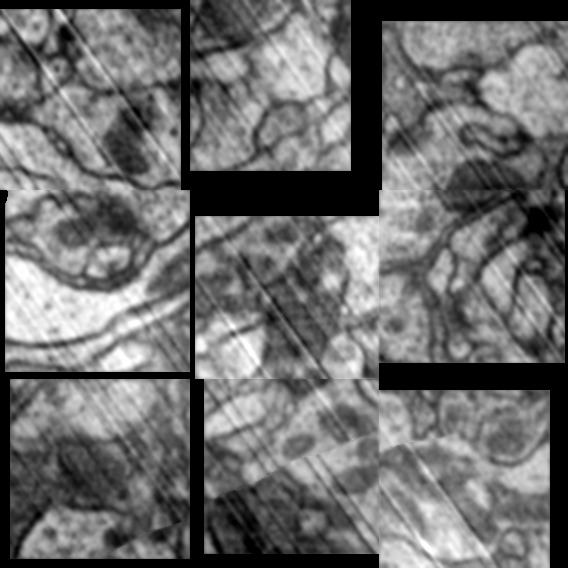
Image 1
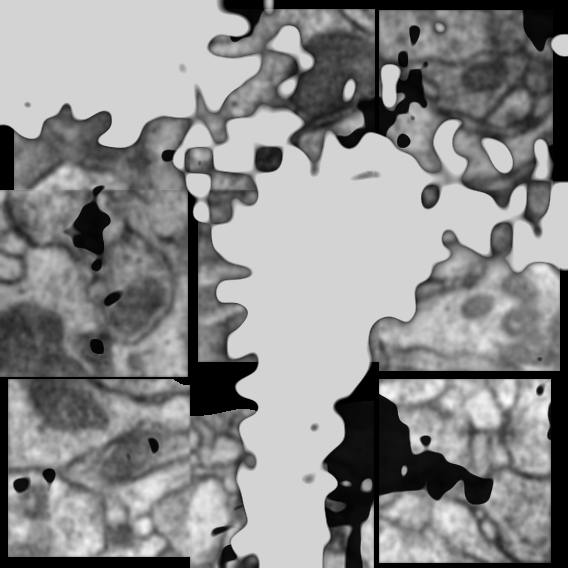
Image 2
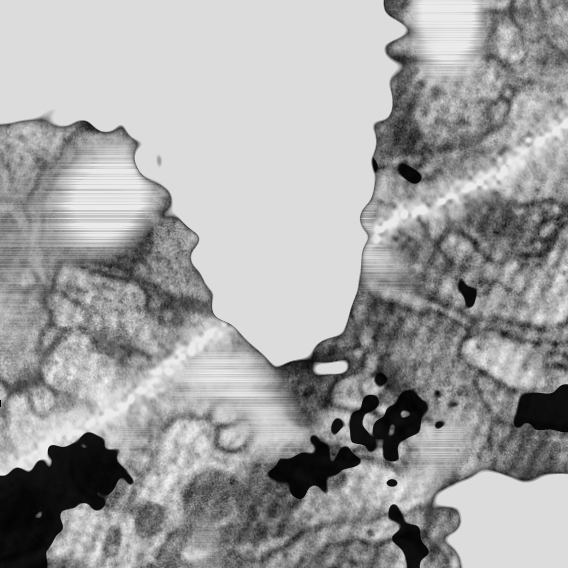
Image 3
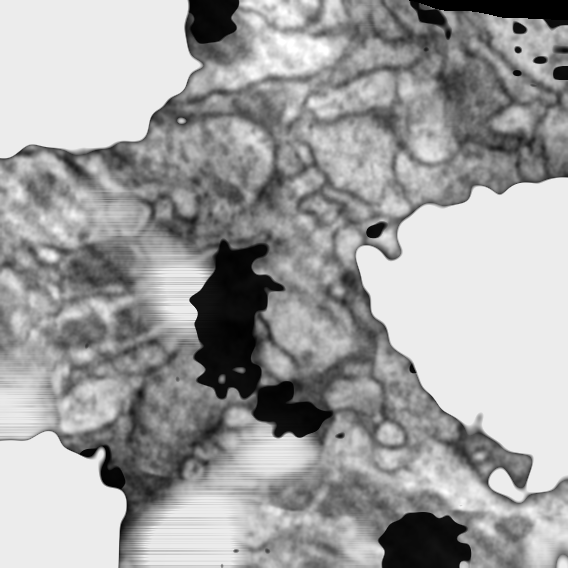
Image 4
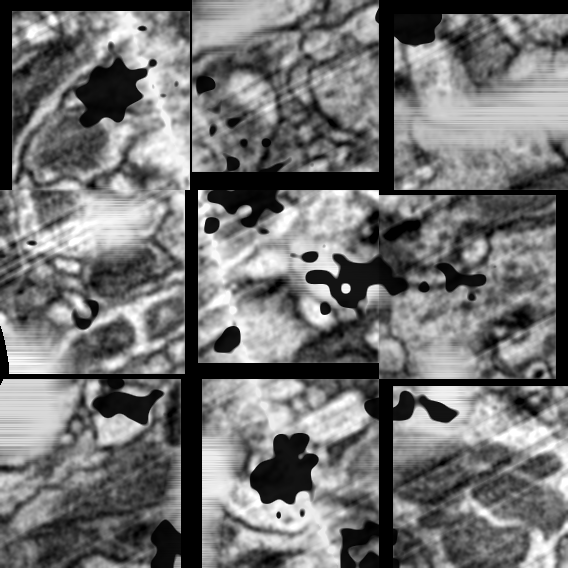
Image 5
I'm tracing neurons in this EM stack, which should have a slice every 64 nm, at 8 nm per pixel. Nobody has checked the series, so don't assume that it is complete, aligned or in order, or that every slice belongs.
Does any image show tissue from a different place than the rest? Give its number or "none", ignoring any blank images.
none

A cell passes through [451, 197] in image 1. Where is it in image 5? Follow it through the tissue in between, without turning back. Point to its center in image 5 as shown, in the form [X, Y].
[504, 176]

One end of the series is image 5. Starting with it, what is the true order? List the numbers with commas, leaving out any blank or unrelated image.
5, 4, 3, 2, 1

